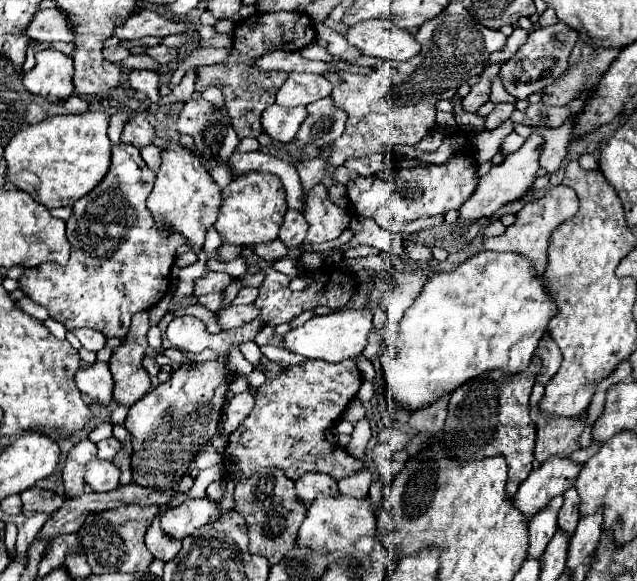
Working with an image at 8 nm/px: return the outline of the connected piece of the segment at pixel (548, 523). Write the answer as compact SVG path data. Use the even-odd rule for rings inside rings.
M553 497L547 507L543 507L539 513L535 513L529 521L529 533L531 533L531 553L529 557L541 557L543 549L547 547L547 541L551 541L555 529L557 529L557 513L561 509L563 497Z

